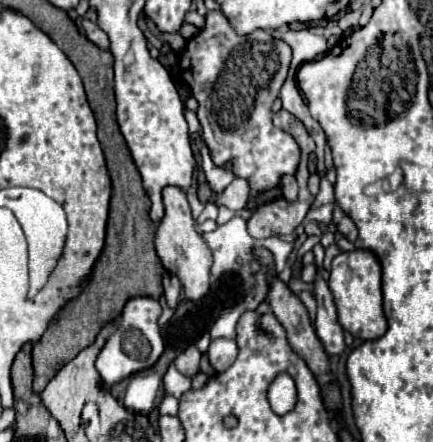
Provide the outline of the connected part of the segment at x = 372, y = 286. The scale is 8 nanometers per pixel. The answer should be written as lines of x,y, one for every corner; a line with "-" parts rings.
354,249
332,259
328,287
334,293
340,325
360,339
378,339
386,333
386,317
382,311
382,267
368,249

